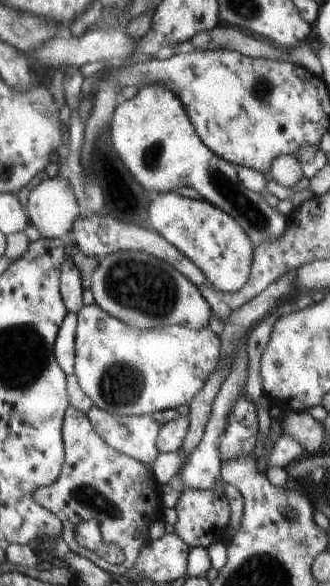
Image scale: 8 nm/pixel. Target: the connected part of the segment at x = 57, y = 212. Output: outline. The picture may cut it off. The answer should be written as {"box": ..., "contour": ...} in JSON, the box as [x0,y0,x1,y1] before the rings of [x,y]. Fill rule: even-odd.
{"box":[27,176,80,240],"contour":[[[44,176],[42,181],[34,182],[27,199],[29,224],[48,240],[67,236],[80,215],[74,191],[63,176]]]}

